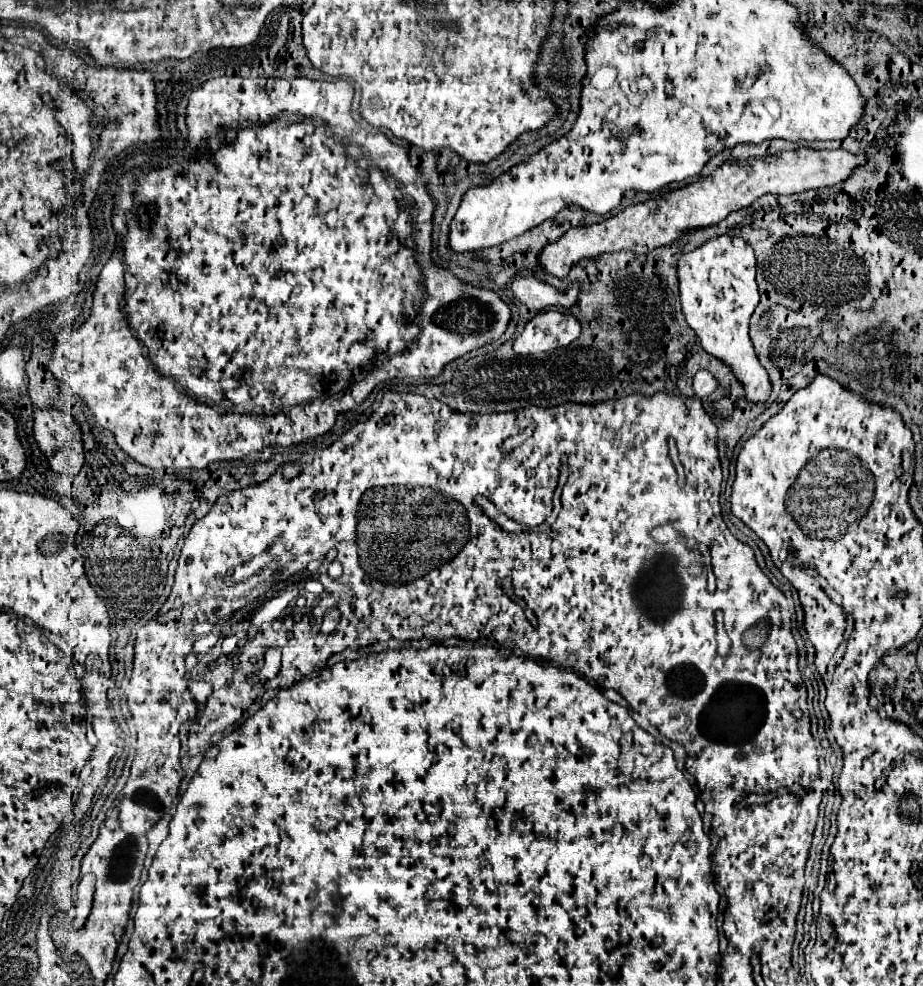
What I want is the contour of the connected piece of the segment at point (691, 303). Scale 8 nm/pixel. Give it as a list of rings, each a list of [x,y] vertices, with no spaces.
[[[719,235],[719,237],[707,239],[701,247],[679,257],[679,289],[681,289],[683,315],[689,323],[689,327],[701,339],[703,349],[707,353],[711,353],[713,357],[717,357],[721,363],[725,363],[733,371],[735,379],[739,379],[743,383],[747,401],[765,403],[771,395],[771,383],[769,383],[767,371],[759,363],[759,359],[753,351],[753,343],[749,339],[749,319],[759,303],[759,291],[757,291],[757,283],[755,283],[753,249],[741,237],[733,237],[733,235]]]

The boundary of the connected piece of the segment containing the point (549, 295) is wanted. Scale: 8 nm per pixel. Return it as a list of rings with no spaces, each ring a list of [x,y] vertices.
[[[519,277],[511,285],[513,295],[525,303],[531,311],[542,311],[551,305],[561,305],[571,309],[577,305],[579,297],[579,283],[573,283],[567,291],[559,291],[553,285],[539,281],[535,277]]]

